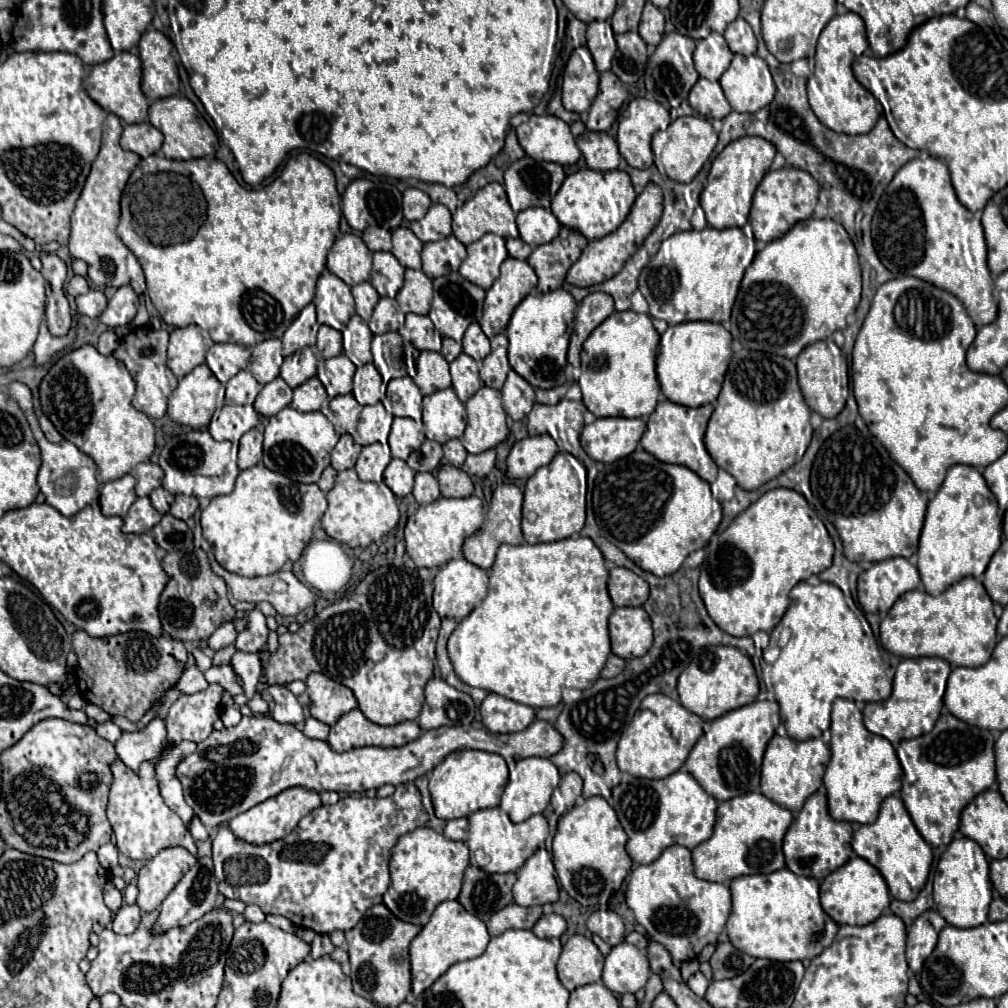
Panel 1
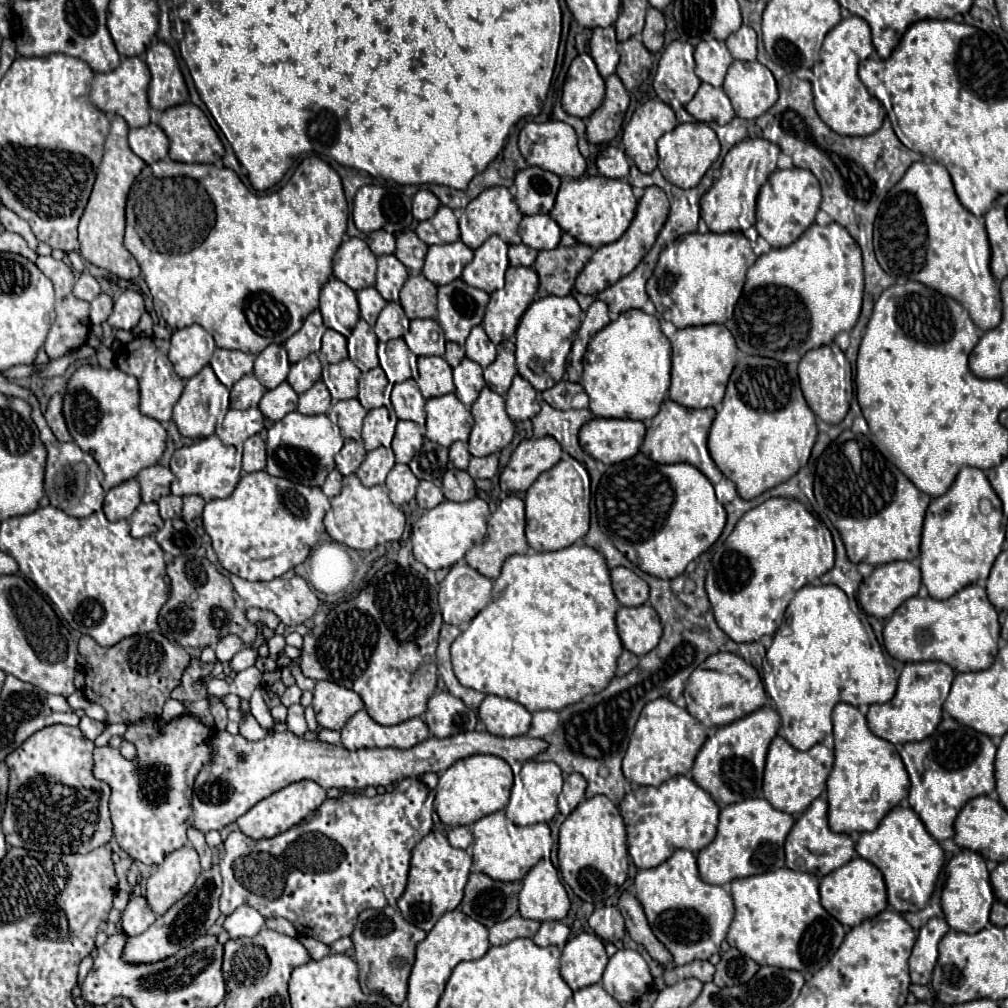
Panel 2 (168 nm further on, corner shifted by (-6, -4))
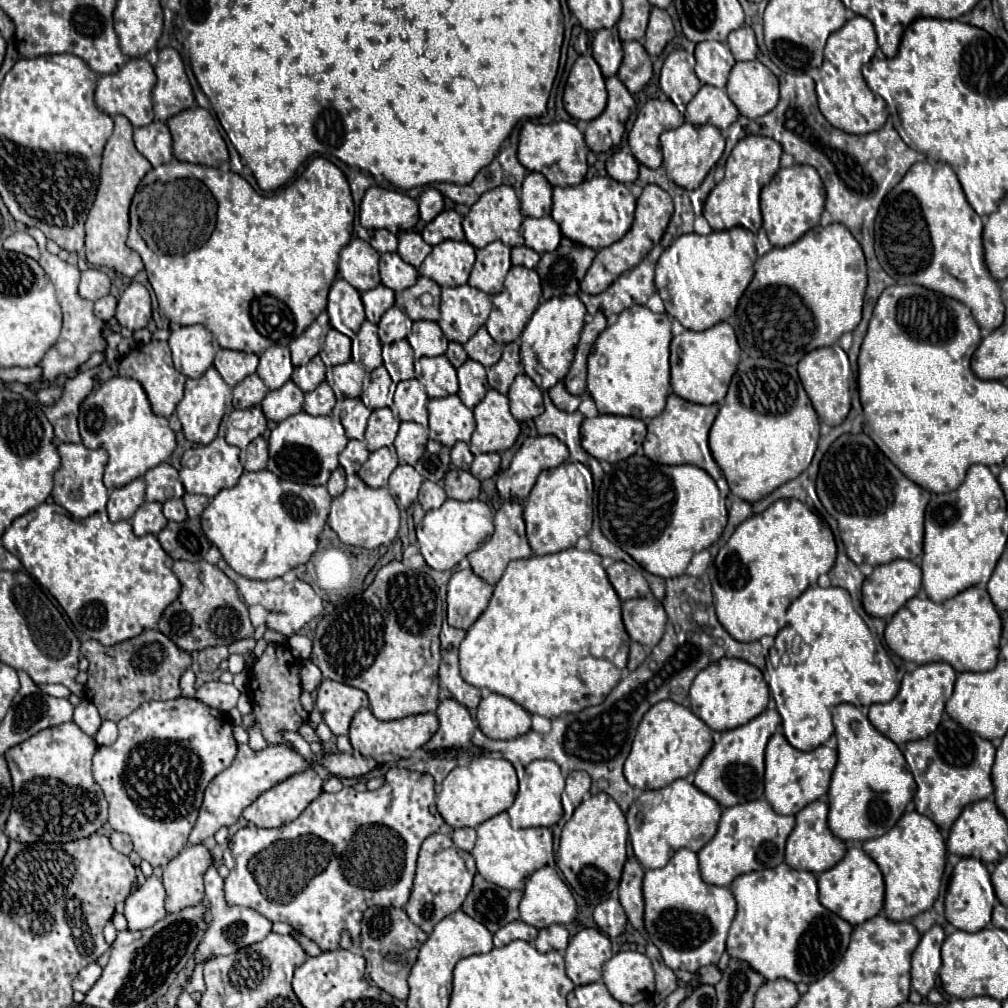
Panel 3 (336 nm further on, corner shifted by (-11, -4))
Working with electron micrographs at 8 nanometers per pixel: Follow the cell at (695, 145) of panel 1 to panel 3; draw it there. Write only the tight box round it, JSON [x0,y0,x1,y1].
[660,123,724,189]

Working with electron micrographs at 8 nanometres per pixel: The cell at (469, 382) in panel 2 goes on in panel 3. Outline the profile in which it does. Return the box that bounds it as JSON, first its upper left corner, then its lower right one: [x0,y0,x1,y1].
[458,359,488,409]

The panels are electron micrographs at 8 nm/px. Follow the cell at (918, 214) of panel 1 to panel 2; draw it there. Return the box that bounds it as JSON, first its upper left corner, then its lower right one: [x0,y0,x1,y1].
[875,163,1001,331]

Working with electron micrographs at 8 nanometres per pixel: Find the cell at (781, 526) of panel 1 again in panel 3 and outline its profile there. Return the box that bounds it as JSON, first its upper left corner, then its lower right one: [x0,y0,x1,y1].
[714,499,836,643]

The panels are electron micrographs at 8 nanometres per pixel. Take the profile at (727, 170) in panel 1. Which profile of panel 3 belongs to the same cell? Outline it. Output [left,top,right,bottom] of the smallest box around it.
[704,135,782,233]

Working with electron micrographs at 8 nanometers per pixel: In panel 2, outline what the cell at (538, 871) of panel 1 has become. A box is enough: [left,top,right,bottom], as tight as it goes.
[519,859,569,923]

